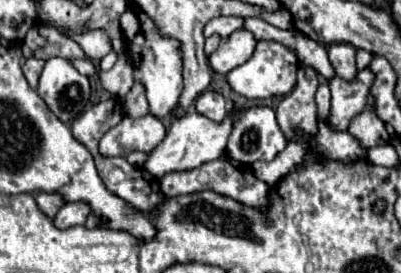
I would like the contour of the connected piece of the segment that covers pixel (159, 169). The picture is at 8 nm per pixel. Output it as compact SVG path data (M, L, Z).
M199 113L183 115L173 121L171 129L167 131L167 137L147 155L143 169L157 179L165 177L167 173L173 173L173 171L197 169L207 161L215 161L215 159L223 157L229 133L231 133L231 115L227 115L227 119L223 123L215 123Z

